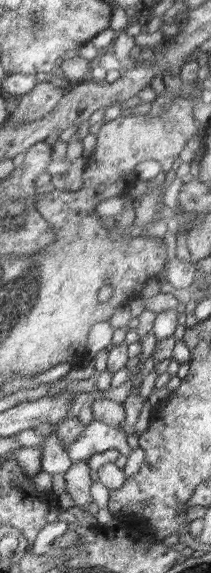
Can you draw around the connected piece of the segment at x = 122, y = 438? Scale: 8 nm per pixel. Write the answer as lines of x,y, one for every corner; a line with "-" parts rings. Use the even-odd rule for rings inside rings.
95,419
85,425
85,431
65,450
72,463
87,462
94,453
116,449
121,455
130,455
131,448
126,442
126,432
120,427
110,427

